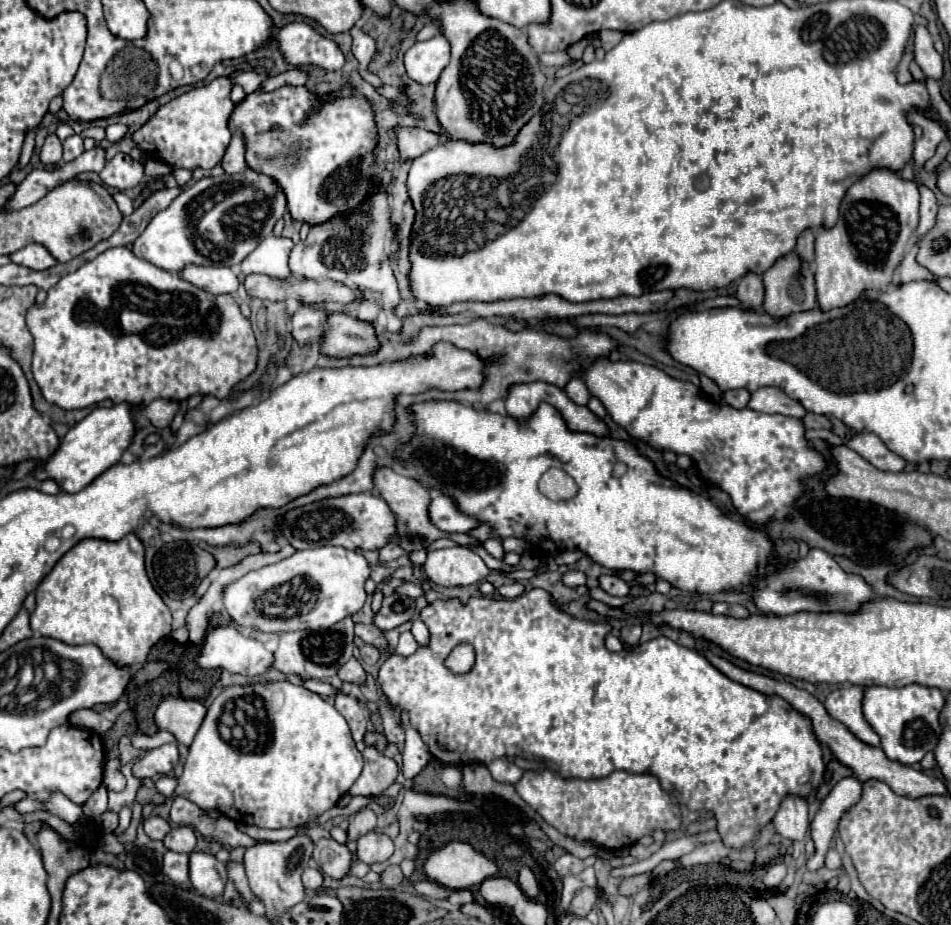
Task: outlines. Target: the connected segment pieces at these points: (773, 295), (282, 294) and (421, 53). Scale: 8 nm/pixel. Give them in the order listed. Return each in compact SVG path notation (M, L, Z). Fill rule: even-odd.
M795 253L781 257L769 271L763 273L765 285L765 313L769 313L775 321L781 321L799 311L813 311L815 303L815 283L813 283L813 269L807 263L801 263Z
M249 274L245 287L249 296L272 302L299 299L307 303L329 303L329 305L349 305L363 301L363 291L339 281L317 281L298 279L294 276L283 280L263 274Z
M443 35L415 43L403 57L407 77L419 85L429 85L439 79L439 73L449 61L449 45Z

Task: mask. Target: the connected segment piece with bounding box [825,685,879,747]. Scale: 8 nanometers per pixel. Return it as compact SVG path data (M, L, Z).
M857 685L835 689L825 699L825 709L833 719L841 721L863 743L877 747L879 735L863 717L861 707L863 707L863 687L857 687Z

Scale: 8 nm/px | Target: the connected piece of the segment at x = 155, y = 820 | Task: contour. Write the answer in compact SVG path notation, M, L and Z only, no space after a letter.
M147 817L143 823L143 829L151 839L163 839L171 829L171 825L161 817Z

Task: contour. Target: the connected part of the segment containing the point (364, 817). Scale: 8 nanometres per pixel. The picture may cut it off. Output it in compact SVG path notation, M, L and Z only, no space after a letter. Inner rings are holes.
M365 807L365 809L357 811L355 817L349 821L347 839L349 839L349 841L357 841L361 835L369 833L369 831L375 829L375 827L377 827L377 817L375 817L375 813L373 813L369 807Z

